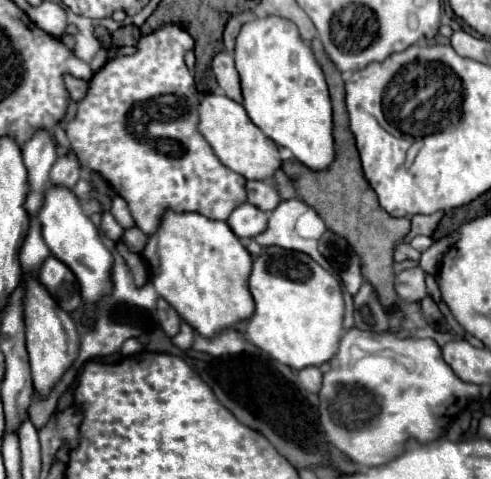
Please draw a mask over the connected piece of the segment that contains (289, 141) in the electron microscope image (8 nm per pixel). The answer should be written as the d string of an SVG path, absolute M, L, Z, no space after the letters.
M279 16L243 24L235 46L235 66L241 78L243 108L253 124L277 146L289 148L307 168L325 170L335 156L329 92L323 72L295 24Z

